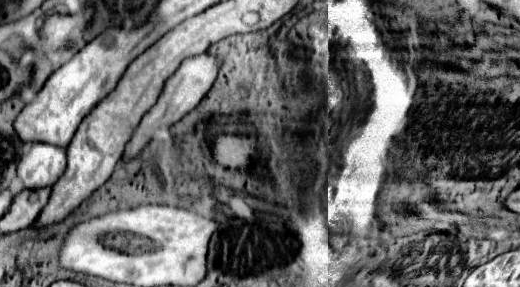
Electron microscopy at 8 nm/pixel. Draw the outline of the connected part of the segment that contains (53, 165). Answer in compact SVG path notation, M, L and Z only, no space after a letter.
M30 143L18 163L18 177L24 187L38 189L42 185L54 185L62 169L66 169L66 147Z

